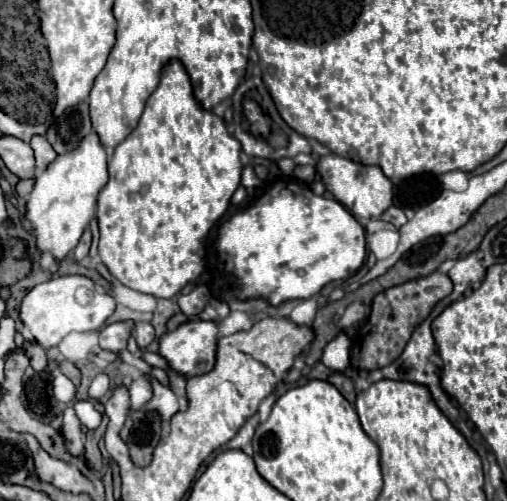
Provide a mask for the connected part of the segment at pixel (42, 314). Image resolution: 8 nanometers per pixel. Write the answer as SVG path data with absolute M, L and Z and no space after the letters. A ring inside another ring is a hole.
M71 275L71 277L53 277L47 283L41 283L27 291L23 297L23 303L19 307L23 323L31 329L35 341L43 347L57 345L63 337L69 333L87 333L97 331L105 325L105 321L113 315L117 307L117 301L97 289L97 285L83 275Z

